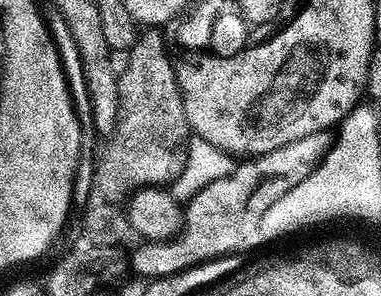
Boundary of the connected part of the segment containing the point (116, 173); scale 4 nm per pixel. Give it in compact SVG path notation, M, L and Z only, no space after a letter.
M145 30L138 35L129 49L127 70L117 77L117 119L110 140L96 157L95 188L110 202L124 201L140 188L172 185L187 162L191 129L174 76L174 63L167 56L164 38L157 32Z

